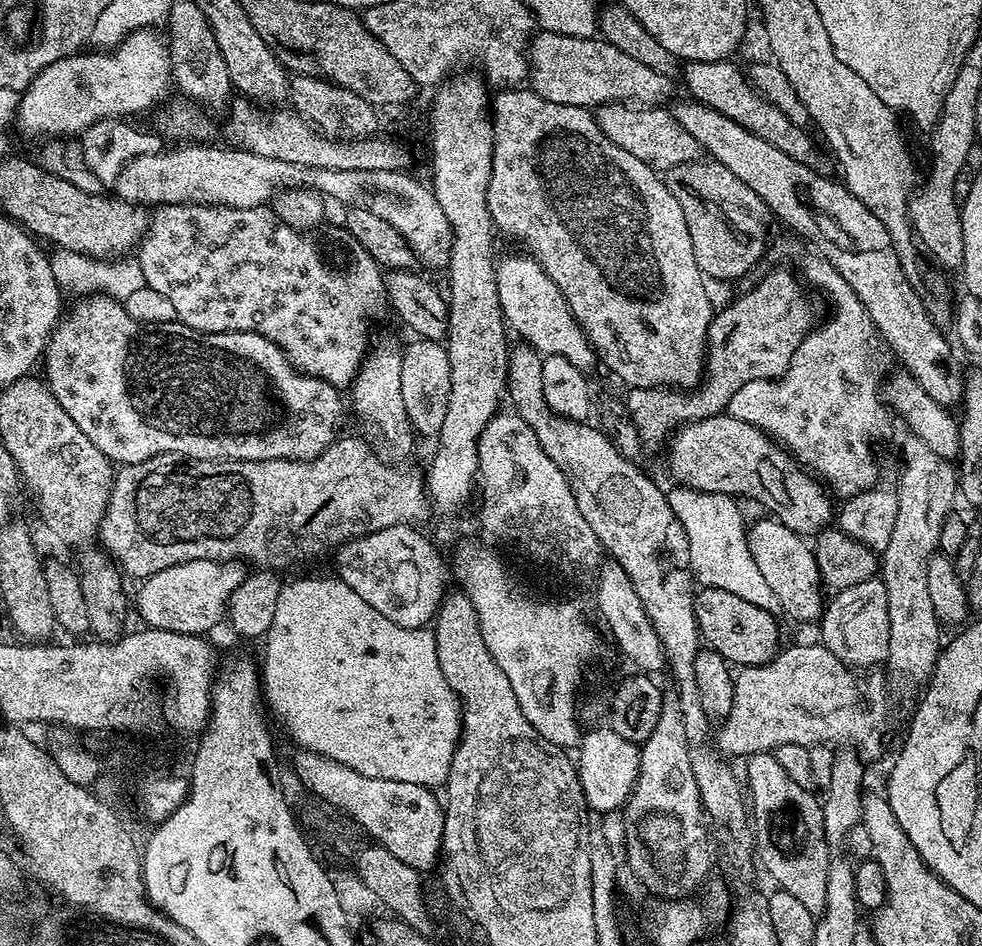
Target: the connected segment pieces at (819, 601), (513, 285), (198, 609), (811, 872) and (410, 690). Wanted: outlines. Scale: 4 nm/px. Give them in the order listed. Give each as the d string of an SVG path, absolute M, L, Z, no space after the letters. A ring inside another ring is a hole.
M775 518L751 521L747 529L748 545L754 562L758 562L758 570L770 590L774 590L774 598L779 611L785 612L792 620L819 621L824 614L826 603L825 589L822 587L818 562L815 561L813 545L805 537Z
M527 255L524 256L504 256L495 261L498 302L504 312L507 327L511 331L513 328L523 343L544 356L561 355L578 369L587 371L596 362L588 337L568 309L562 290L554 286L540 264Z
M190 560L166 566L166 570L147 577L136 596L134 592L134 608L140 611L147 627L204 636L220 619L225 619L230 594L238 590L245 575L245 565L234 560Z
M755 752L747 757L746 792L750 797L750 827L754 837L754 856L768 871L775 887L794 894L806 910L820 917L826 906L826 874L830 846L824 837L824 805L815 791L794 782L772 752ZM782 819L788 824L776 824Z
M312 576L309 580L292 580L281 587L276 594L274 606L274 622L266 637L268 645L264 648L264 664L262 660L262 696L267 705L276 711L276 716L288 727L288 732L300 743L301 749L317 752L334 762L342 762L342 766L350 766L350 770L358 770L358 774L366 774L370 778L390 778L396 782L418 782L427 788L435 789L436 784L447 785L450 774L450 762L454 762L456 743L460 741L460 702L456 692L450 690L450 682L442 674L442 666L438 664L436 649L436 633L423 628L407 628L398 626L386 618L386 614L378 614L366 598L354 594L345 580L328 576Z

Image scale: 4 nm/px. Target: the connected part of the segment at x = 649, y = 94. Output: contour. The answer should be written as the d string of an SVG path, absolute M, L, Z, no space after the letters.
M541 31L529 43L528 68L531 91L559 105L578 105L587 109L613 102L660 106L672 92L667 75L650 70L648 64L638 62L638 58L630 58L630 54L622 54L618 46L603 38L574 38Z

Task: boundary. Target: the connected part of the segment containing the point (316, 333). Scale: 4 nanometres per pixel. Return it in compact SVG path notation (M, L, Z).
M191 203L191 204L162 204L159 205L151 213L148 228L144 232L144 237L140 239L138 245L138 261L142 268L142 274L144 275L144 283L149 288L153 288L154 290L158 290L158 294L162 294L162 298L166 298L172 305L174 305L174 310L176 311L176 319L180 321L180 323L185 324L186 326L190 326L194 330L198 330L199 332L253 332L254 334L258 334L259 336L264 336L270 342L274 342L279 346L279 348L284 351L284 357L295 366L299 372L303 372L306 376L313 376L314 378L318 378L319 380L325 380L326 382L330 382L330 386L334 386L335 388L339 388L341 390L347 389L349 385L351 385L352 381L356 379L356 375L358 374L358 370L360 369L360 365L364 363L365 356L368 355L370 351L370 343L368 344L368 320L380 320L384 315L389 315L390 307L389 300L387 294L387 286L385 284L385 273L382 271L382 267L378 262L374 260L362 248L362 246L357 242L354 237L349 236L347 234L341 235L342 238L340 240L340 244L336 244L332 248L332 253L329 256L323 256L320 253L320 248L315 244L312 240L307 240L307 235L301 234L297 229L291 228L286 224L286 222L282 221L275 215L271 207L263 206L258 208L246 208L246 209L236 209L236 208L228 208L228 207L219 207L213 206L207 203Z

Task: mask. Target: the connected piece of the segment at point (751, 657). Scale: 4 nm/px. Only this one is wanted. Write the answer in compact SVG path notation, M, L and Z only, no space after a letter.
M715 586L704 588L693 595L694 618L698 622L700 639L707 647L712 648L722 659L732 666L751 666L768 664L775 658L782 641L776 637L776 616L762 606L754 606L754 602L746 602L746 598L738 598L738 594L730 594L730 590L722 590Z

